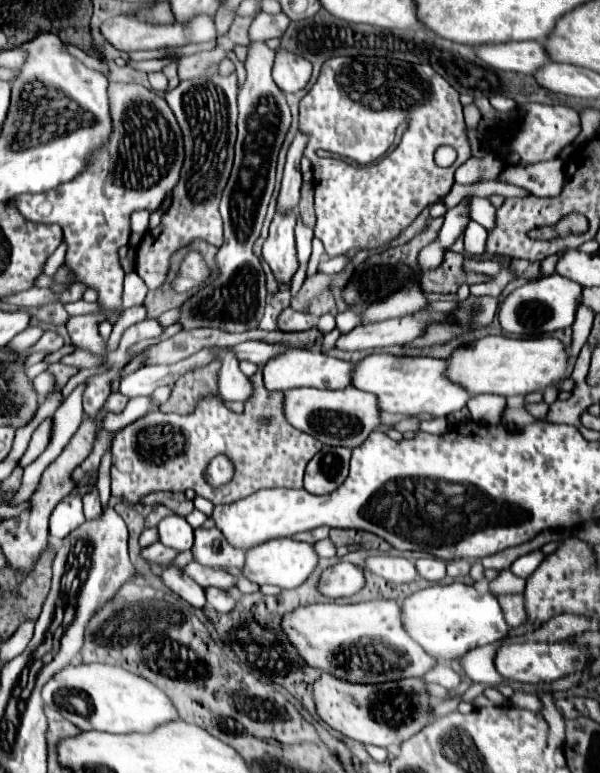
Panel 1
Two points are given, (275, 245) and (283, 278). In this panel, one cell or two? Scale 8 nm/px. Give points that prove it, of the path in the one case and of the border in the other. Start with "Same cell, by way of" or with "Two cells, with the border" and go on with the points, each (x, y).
Same cell, by way of (283, 267)

